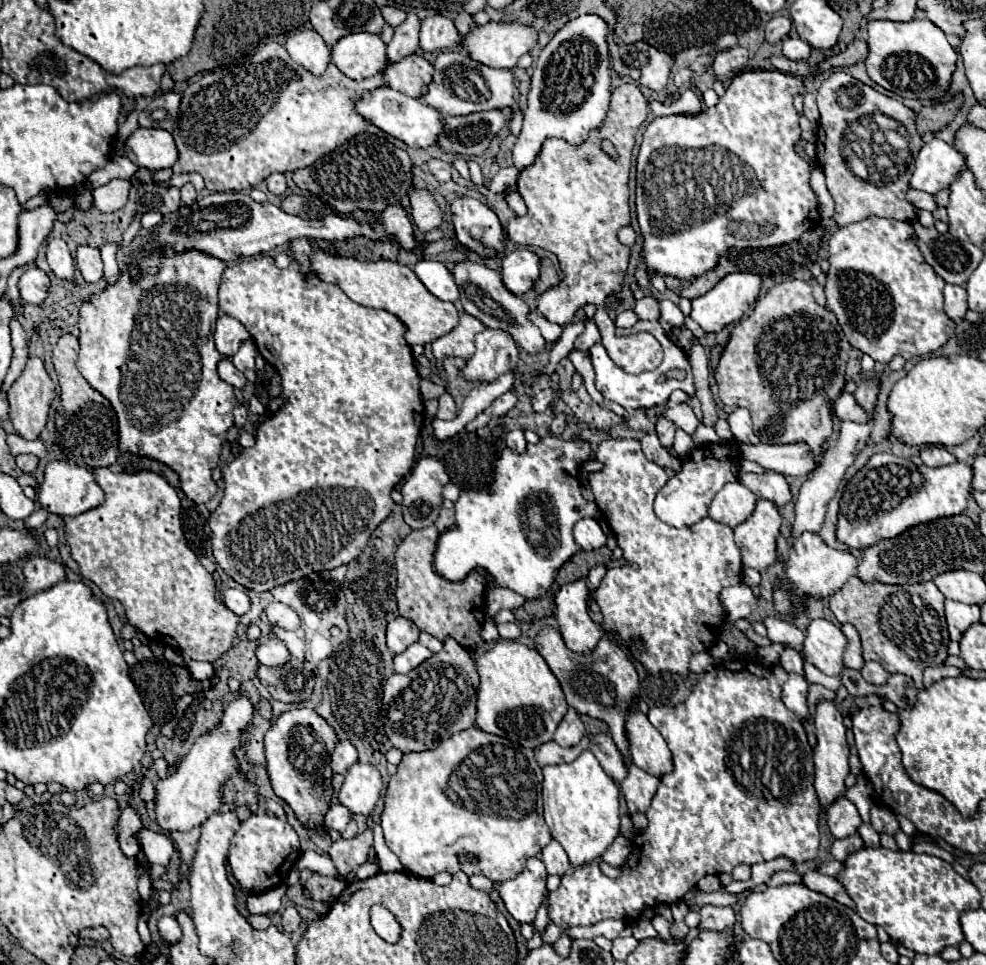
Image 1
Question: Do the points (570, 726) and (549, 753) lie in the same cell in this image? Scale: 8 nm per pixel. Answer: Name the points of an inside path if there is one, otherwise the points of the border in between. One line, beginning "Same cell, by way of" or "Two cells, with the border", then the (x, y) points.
Two cells, with the border (553, 739), (557, 742), (557, 745), (560, 745), (567, 749), (569, 747), (577, 746), (581, 742), (581, 739), (585, 736), (585, 734)

